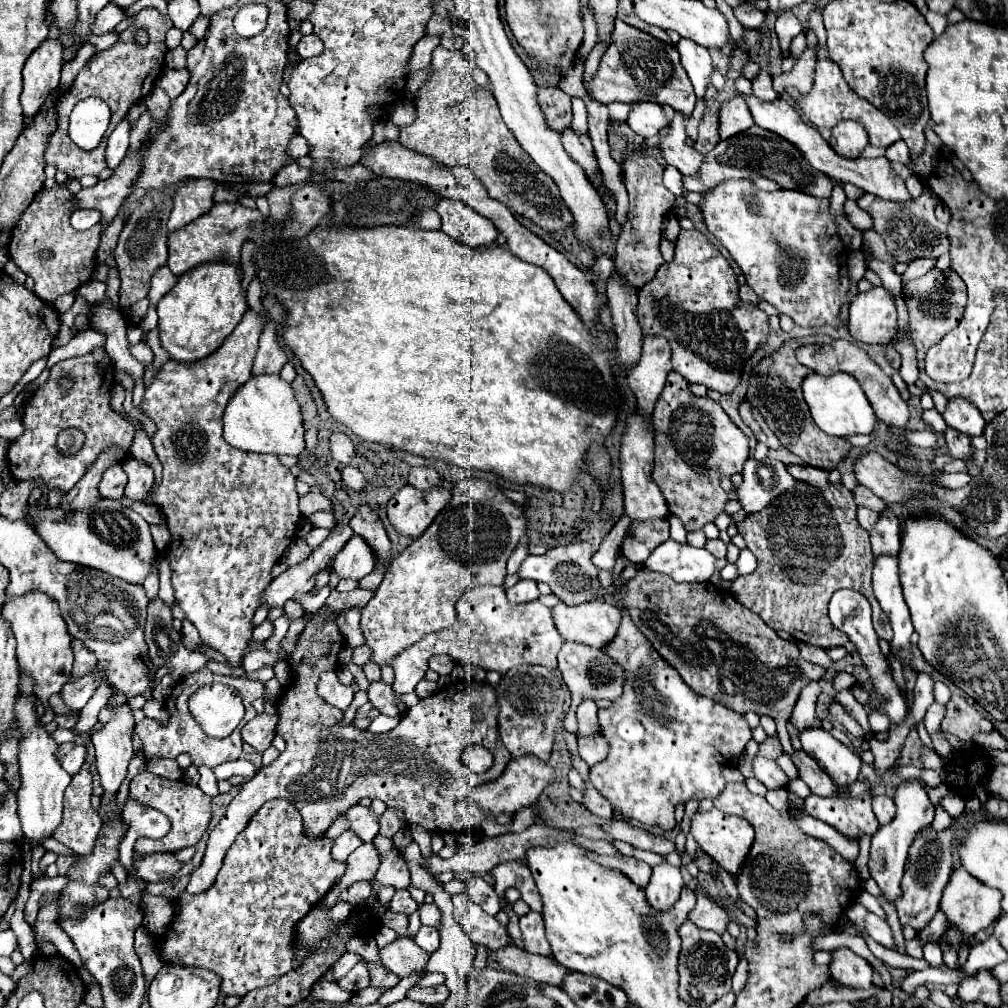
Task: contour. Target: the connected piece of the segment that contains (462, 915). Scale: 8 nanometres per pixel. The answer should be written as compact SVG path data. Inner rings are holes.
M466 893L452 895L452 903L454 903L452 917L462 925L472 943L484 945L488 949L500 949L508 945L510 941L508 929L502 927L492 915L484 913Z

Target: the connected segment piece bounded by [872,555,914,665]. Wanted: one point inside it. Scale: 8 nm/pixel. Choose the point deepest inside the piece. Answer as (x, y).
(885, 583)

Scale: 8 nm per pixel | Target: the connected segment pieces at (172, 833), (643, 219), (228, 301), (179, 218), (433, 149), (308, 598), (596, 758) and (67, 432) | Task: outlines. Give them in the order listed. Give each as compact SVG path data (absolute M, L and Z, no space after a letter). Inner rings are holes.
M146 771L146 773L138 773L132 779L130 789L134 789L136 801L140 801L142 805L152 807L156 811L162 811L172 823L170 831L162 839L156 839L156 841L154 839L138 839L136 845L134 845L134 857L146 857L146 855L152 855L152 853L172 853L172 851L180 851L184 847L196 845L210 825L212 797L204 795L198 787L192 787L184 781L168 781L168 779L162 779L158 775ZM192 789L196 789L196 793Z
M638 153L636 159L628 159L622 169L626 177L624 185L630 197L630 213L628 223L622 227L622 233L616 243L616 273L630 287L642 289L648 281L652 281L660 265L664 265L664 259L660 255L660 227L664 217L670 213L674 195L662 185L664 169L654 157Z
M204 263L182 275L172 291L158 303L160 345L178 363L194 363L212 355L236 329L246 313L246 297L240 285L240 271L228 263Z
M188 179L174 195L174 209L168 219L168 233L178 231L212 209L216 183L212 179Z
M438 45L432 53L430 65L432 65L432 77L416 95L418 119L410 127L400 129L398 141L404 147L408 147L416 153L424 153L442 165L470 167L470 171L484 183L484 187L488 189L492 199L508 205L508 209L512 213L518 213L522 217L530 219L532 223L536 223L544 231L554 233L554 231L560 231L562 227L570 227L574 223L574 219L572 219L570 209L562 201L556 183L552 179L548 179L548 175L544 171L540 171L540 167L536 167L532 157L518 145L516 137L512 135L512 131L506 127L506 123L500 117L498 103L492 95L492 89L488 85L480 87L478 83L474 83L474 79L470 77L470 65L462 57L462 53L460 51L448 51L448 49Z
M324 587L318 595L312 595L312 593L300 593L300 595L294 595L292 599L298 601L300 607L302 607L304 611L316 611L316 609L320 609L320 607L326 603L328 595L330 595L330 587Z
M600 733L590 735L590 737L578 737L578 753L590 767L596 765L608 755L606 739Z
M64 429L60 435L58 435L58 441L56 441L56 447L62 455L74 455L82 449L84 445L84 433L80 429Z

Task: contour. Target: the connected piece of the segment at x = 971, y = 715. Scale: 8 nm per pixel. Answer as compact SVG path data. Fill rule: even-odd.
M952 695L946 709L948 711L946 711L946 717L942 719L942 729L954 733L962 741L972 741L972 737L980 731L992 731L990 719L982 717L960 695Z

